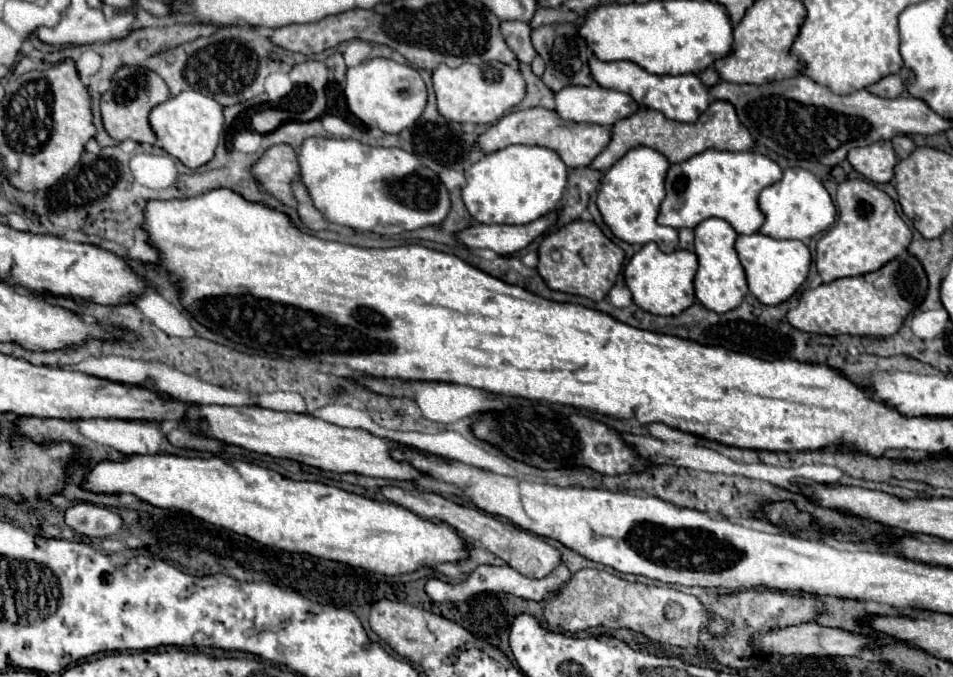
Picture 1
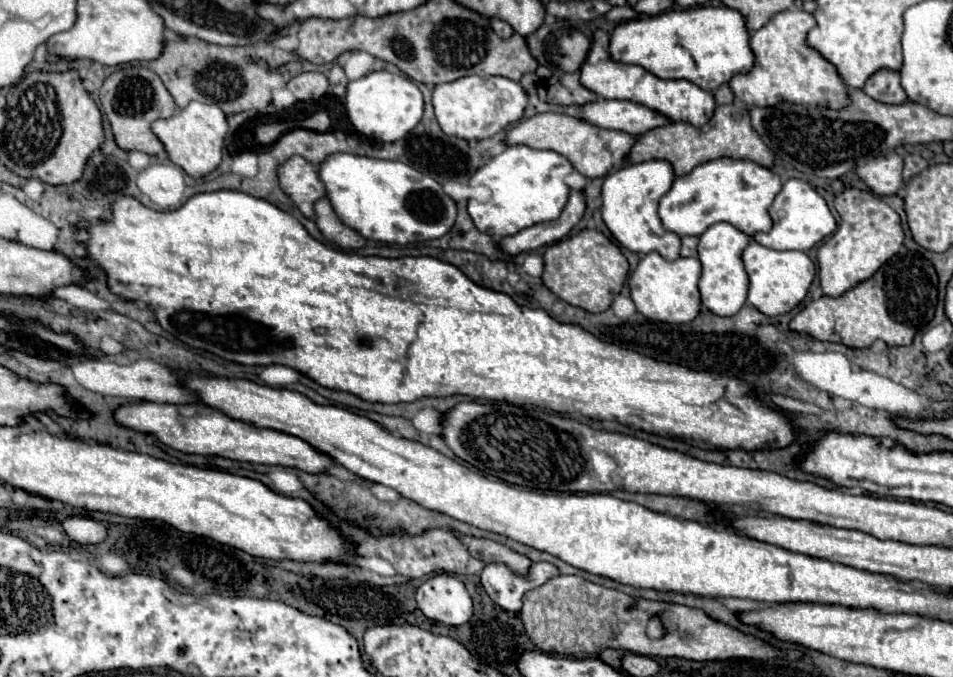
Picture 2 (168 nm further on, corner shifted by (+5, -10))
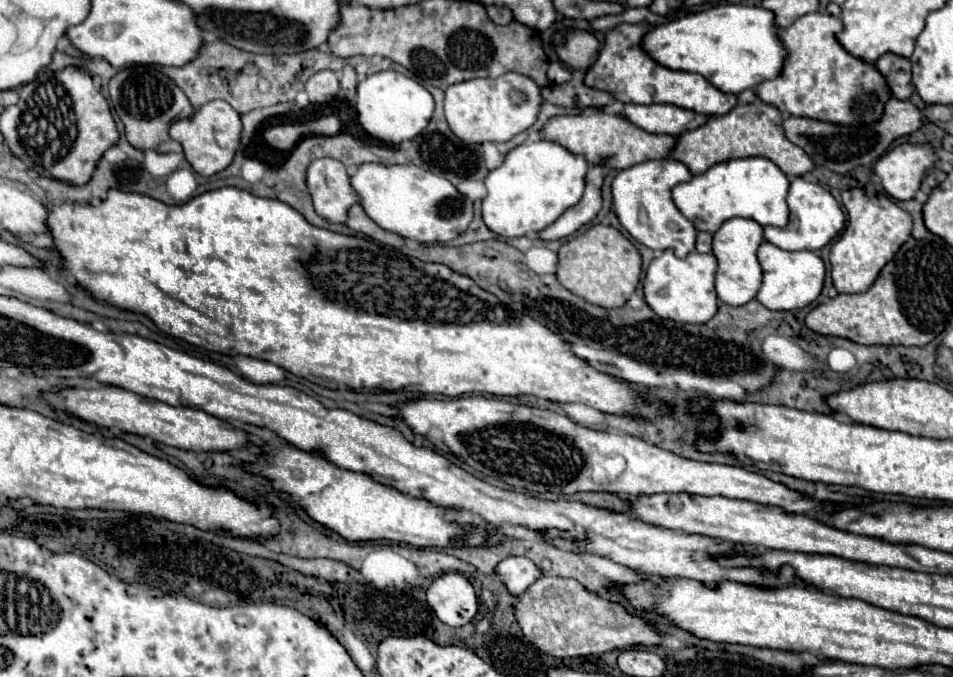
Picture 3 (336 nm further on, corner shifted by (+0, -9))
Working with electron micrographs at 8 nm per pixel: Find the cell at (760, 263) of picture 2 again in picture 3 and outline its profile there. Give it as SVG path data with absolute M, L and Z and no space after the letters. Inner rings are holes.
M763 241L759 247L759 263L763 267L763 285L757 293L757 301L773 311L791 311L803 309L813 303L825 281L825 263L813 251L783 251L773 243Z

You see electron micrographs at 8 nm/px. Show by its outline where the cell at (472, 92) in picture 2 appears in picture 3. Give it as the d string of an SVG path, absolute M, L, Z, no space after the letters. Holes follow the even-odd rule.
M505 73L497 79L471 79L455 83L445 91L445 117L451 131L465 143L503 143L529 129L543 103L539 85L519 73Z

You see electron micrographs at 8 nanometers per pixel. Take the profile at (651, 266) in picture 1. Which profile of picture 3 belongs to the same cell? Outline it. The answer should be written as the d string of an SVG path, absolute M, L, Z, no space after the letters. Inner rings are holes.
M671 249L659 253L643 281L643 293L649 307L663 319L673 319L679 323L707 323L717 313L717 291L715 291L717 259L713 253L689 253L679 259Z

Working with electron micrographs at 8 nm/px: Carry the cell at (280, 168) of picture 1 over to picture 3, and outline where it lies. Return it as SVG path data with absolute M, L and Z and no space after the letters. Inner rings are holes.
M327 157L315 159L307 169L307 187L313 197L315 211L331 223L345 223L349 207L359 201L359 195L355 195L355 189L351 187L351 177L347 173L347 167L335 159L327 159Z

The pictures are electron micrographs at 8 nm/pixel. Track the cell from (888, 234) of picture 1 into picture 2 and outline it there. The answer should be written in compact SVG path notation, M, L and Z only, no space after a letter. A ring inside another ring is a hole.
M848 188L834 198L834 208L840 214L838 230L818 248L818 276L826 296L840 296L868 280L884 262L898 254L904 242L900 216L872 192Z

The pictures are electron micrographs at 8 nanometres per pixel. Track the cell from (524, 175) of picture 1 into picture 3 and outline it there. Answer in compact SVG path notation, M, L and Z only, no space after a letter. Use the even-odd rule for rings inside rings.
M543 139L543 141L523 143L523 145L515 147L513 151L507 153L505 163L501 167L489 171L489 175L485 177L485 185L487 185L487 197L483 199L485 225L491 231L495 231L497 235L509 237L509 239L543 231L553 221L557 221L563 215L563 211L567 211L569 207L579 203L583 189L585 189L587 169L589 169L589 163L587 163L585 155L573 155L563 145L553 143L553 141Z

